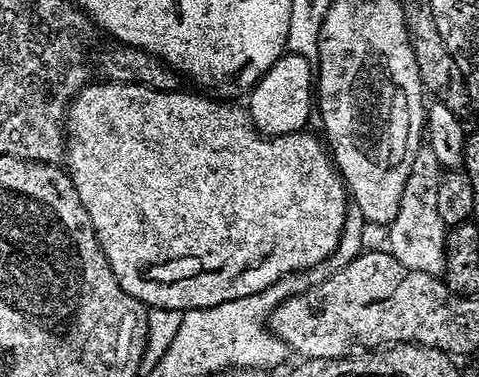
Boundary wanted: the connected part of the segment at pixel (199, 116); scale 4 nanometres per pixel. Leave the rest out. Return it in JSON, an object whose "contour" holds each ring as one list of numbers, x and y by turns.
{"contour":[[119,81,94,84,88,83,84,86,66,110,64,165,76,187,76,195,80,195,80,203,84,203,84,211,88,211,88,219,94,228,98,246,108,259,120,287,124,287,124,291,128,291,128,295,142,302,143,306,183,311,216,307,217,304,226,303,228,300,241,299,264,291,281,277,311,269,326,261,336,251,344,231,348,190,323,138,317,132,314,134,310,133,311,131,303,131,267,137,258,132,249,112,230,99,211,99,198,91,165,93,143,85,125,85]]}

